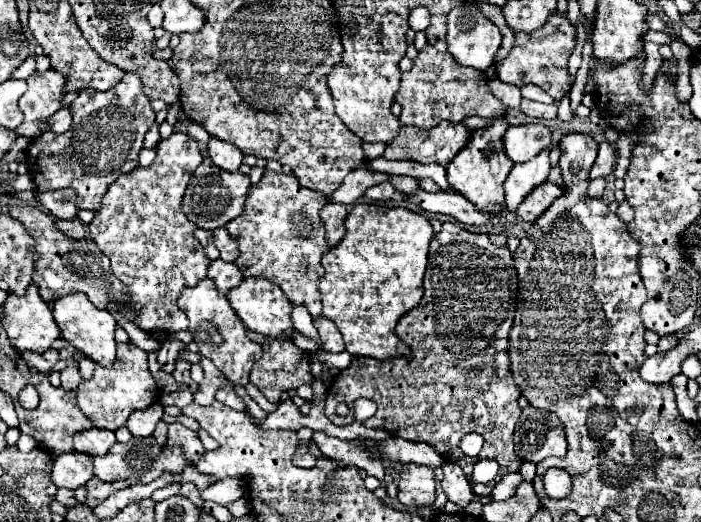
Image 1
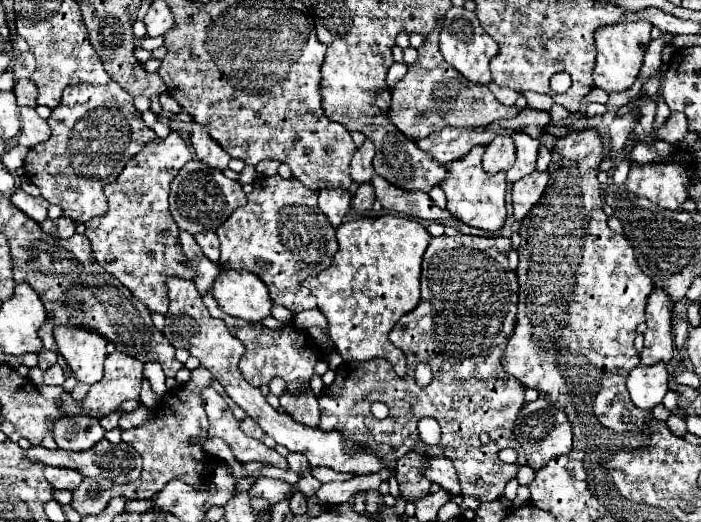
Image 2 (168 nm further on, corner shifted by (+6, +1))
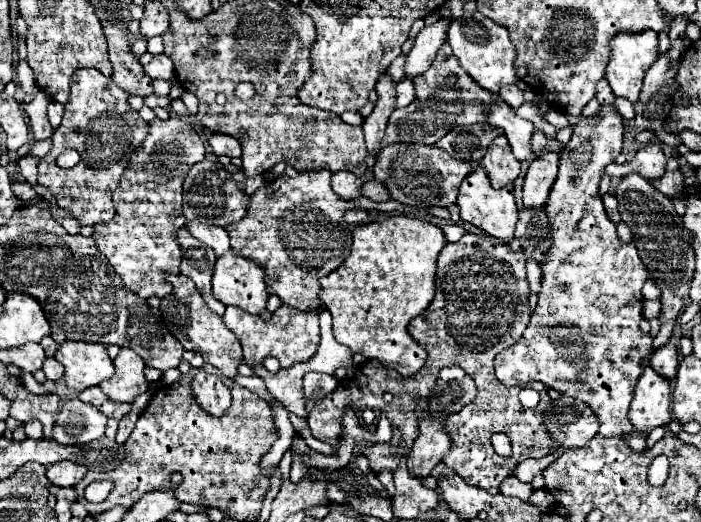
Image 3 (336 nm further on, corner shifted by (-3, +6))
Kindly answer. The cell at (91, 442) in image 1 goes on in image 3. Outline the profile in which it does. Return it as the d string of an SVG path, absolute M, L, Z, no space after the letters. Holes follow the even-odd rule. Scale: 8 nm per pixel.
M79 398L63 404L55 418L53 440L59 444L87 444L105 434L107 416L95 406L87 406Z

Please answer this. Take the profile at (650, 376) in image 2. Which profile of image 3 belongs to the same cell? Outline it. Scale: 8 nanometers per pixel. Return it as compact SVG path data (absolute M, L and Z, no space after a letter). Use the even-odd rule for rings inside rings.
M645 366L643 374L639 376L635 398L629 410L631 424L647 432L651 432L655 426L669 424L671 388L673 388L673 382L669 378L663 378L651 366Z

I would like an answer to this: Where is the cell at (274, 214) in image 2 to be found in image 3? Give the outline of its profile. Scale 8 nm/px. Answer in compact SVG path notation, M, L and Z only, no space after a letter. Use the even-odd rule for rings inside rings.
M327 170L319 174L299 172L295 178L279 176L261 186L249 202L249 212L239 222L225 226L231 238L231 250L245 258L251 258L263 266L269 282L269 294L275 294L283 304L297 310L317 310L319 306L319 278L333 272L351 254L351 230L343 220L345 210L359 206L357 202L345 202L331 190L331 174Z

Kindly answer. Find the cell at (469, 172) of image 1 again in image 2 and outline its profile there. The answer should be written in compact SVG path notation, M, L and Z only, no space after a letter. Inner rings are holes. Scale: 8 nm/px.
M474 147L474 151L470 151L464 159L456 163L448 163L448 177L440 183L440 187L446 193L448 211L452 213L452 217L456 217L466 225L494 233L502 229L506 221L506 203L504 203L506 175L498 173L490 177L482 169L482 155L484 155L484 147Z

